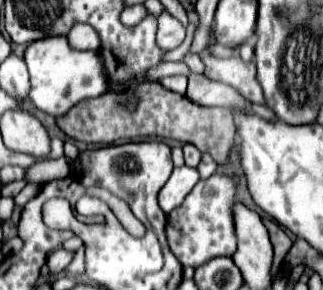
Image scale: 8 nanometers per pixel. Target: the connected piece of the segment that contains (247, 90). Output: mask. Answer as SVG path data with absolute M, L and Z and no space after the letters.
M205 49L201 53L201 59L205 63L205 75L213 81L227 83L235 87L245 99L251 103L265 103L261 85L255 79L255 63L243 63L241 57L229 57L229 59L215 59Z

